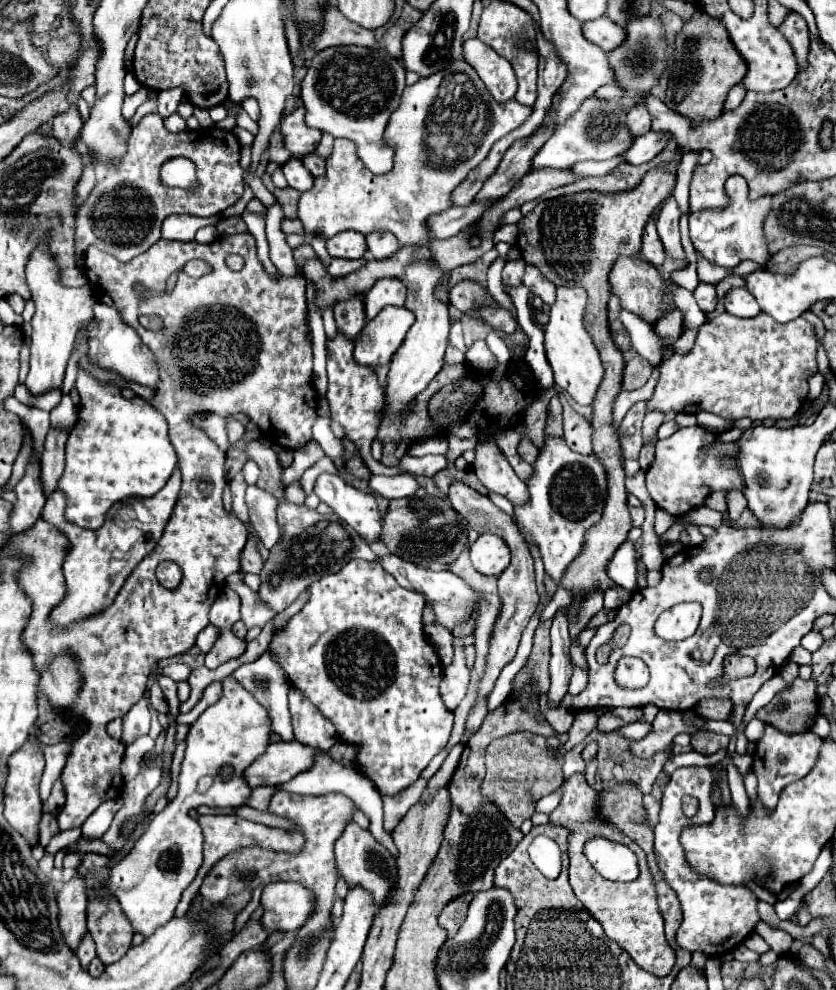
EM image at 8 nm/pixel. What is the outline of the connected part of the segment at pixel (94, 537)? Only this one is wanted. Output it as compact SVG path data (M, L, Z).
M176 468L174 474L170 476L170 482L166 482L166 486L154 498L146 498L156 520L142 526L144 536L138 542L134 542L134 546L128 552L124 552L122 556L114 556L116 546L108 538L106 522L98 530L84 530L80 526L74 526L72 522L66 522L66 516L64 516L64 510L66 510L64 498L66 496L62 494L62 490L54 490L54 494L48 498L48 502L42 510L42 518L46 522L50 522L52 526L56 526L64 534L64 538L68 540L68 548L64 550L64 564L62 564L62 574L66 578L66 594L64 594L60 606L54 606L54 610L48 614L50 624L68 626L70 622L82 622L82 620L98 614L100 610L106 610L106 606L110 606L110 602L114 602L118 590L122 588L122 584L126 582L130 572L138 566L138 562L146 554L150 554L154 550L158 538L162 536L164 526L172 514L174 504L176 504L180 484L182 484L182 476L178 474L178 468Z

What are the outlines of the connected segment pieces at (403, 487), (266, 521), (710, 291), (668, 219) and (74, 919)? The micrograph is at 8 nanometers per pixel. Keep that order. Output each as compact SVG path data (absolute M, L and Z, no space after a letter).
M372 476L368 488L376 496L392 500L412 496L418 490L418 482L412 476Z
M256 484L248 486L246 490L246 504L250 508L250 520L254 522L254 528L266 548L272 548L276 540L280 538L280 530L276 524L276 506L274 496Z
M700 282L694 290L694 298L698 298L698 304L700 304L700 310L704 314L710 314L716 304L718 304L718 294L716 294L716 286L714 284L706 284L706 282Z
M672 194L662 202L660 210L662 210L662 214L658 214L658 218L656 218L656 226L658 226L658 234L660 234L660 240L662 240L664 248L674 258L686 260L686 254L684 254L682 244L680 244L680 232L678 232L680 210L678 210L678 204L674 202Z
M78 874L70 878L58 892L58 926L62 930L66 946L76 950L86 930L86 884Z

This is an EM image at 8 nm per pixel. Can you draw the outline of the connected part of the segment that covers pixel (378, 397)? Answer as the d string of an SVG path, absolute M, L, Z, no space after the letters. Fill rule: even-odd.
M338 334L334 340L326 342L328 348L328 390L326 400L330 406L330 420L338 422L346 438L352 440L366 460L370 454L370 444L376 438L376 426L378 426L378 410L382 408L382 386L376 380L376 374L368 366L358 366L352 358L354 342Z

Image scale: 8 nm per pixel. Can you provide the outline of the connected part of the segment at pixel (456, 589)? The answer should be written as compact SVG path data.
M388 554L388 556L380 556L378 562L382 564L382 568L386 572L390 572L400 586L408 588L408 590L414 590L414 592L420 592L426 596L426 602L434 608L436 612L436 620L446 626L448 630L452 630L456 624L460 624L464 618L468 618L472 614L472 610L476 608L476 602L480 600L478 594L462 580L458 578L456 574L452 574L450 570L440 570L440 572L434 572L434 570L426 570L426 568L420 568L420 566L414 566L412 562L406 562L394 554Z

